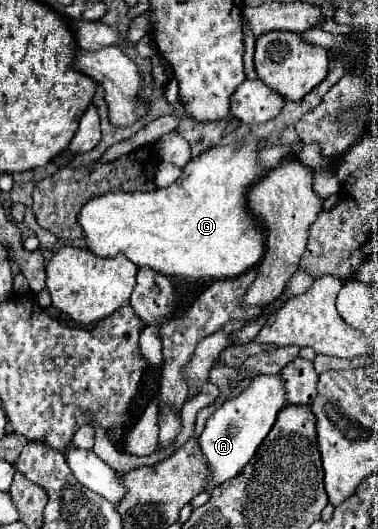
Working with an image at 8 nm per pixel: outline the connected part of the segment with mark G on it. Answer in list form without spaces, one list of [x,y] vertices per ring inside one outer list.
[[[252,139],[252,141],[244,141],[244,143],[238,143],[238,145],[226,145],[226,147],[214,147],[198,157],[194,157],[182,171],[182,177],[178,181],[174,181],[170,187],[164,187],[164,189],[154,189],[154,191],[136,191],[136,193],[108,193],[108,195],[102,195],[102,197],[94,197],[90,199],[78,213],[78,223],[84,231],[84,239],[86,239],[86,249],[92,251],[94,255],[98,257],[116,257],[116,255],[124,255],[128,257],[136,267],[148,267],[160,275],[166,275],[166,277],[188,277],[188,279],[210,279],[210,281],[218,281],[218,279],[232,279],[232,277],[238,277],[242,275],[244,271],[252,269],[254,263],[260,261],[262,253],[264,253],[264,235],[262,235],[262,227],[256,223],[256,219],[250,219],[252,215],[248,213],[248,207],[246,207],[246,191],[248,187],[258,181],[262,175],[264,175],[264,169],[260,169],[256,165],[256,155],[258,155],[260,147],[258,147],[258,139]]]

